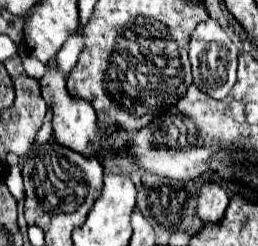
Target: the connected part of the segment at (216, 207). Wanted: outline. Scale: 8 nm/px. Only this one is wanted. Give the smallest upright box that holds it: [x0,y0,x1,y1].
[197,179,229,223]

